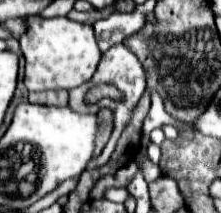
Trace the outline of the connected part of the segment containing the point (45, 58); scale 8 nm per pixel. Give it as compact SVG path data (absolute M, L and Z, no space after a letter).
M28 16L28 30L20 36L20 48L26 58L24 84L32 92L66 88L72 90L88 82L100 62L100 50L94 40L94 30L88 24L70 18L38 18Z

